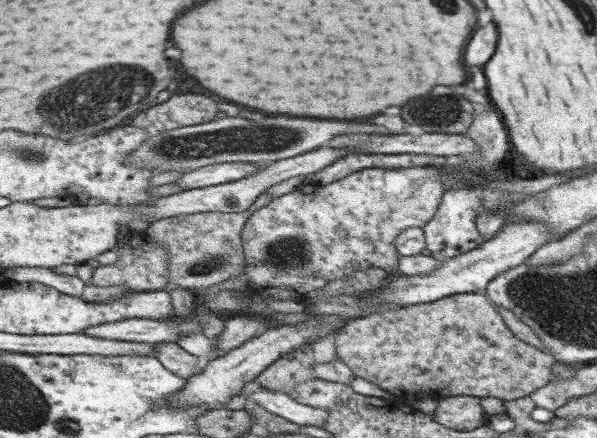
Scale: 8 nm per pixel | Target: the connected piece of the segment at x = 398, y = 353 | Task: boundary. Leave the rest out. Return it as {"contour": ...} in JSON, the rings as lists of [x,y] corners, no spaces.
{"contour":[[[484,292],[459,293],[433,302],[348,318],[337,337],[338,357],[354,376],[407,398],[428,397],[438,401],[453,396],[474,396],[497,397],[506,402],[526,397],[552,379],[553,356],[514,336]]]}

